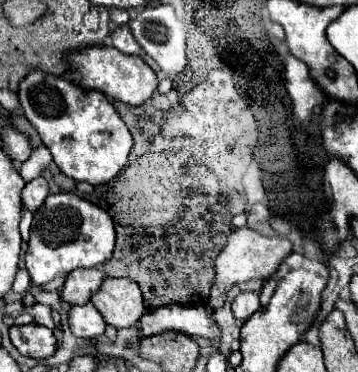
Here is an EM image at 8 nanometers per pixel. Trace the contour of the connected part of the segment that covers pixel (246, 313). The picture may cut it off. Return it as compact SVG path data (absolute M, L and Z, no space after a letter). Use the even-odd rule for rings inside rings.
M241 292L235 300L233 300L233 314L237 320L249 320L253 316L253 312L257 312L261 308L259 304L259 294L257 292Z

